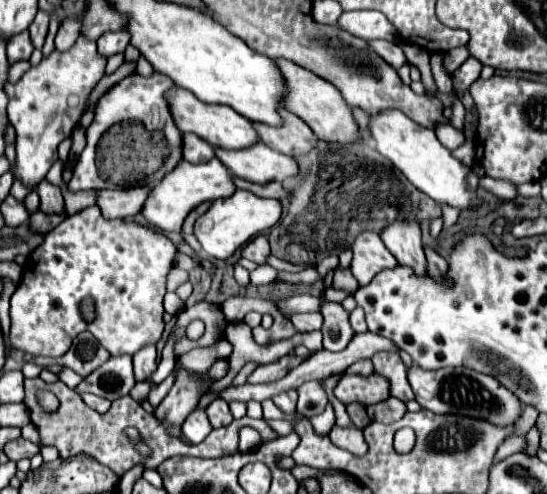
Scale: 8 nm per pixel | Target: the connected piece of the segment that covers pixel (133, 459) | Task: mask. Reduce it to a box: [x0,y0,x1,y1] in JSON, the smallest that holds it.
[25,378,277,476]

